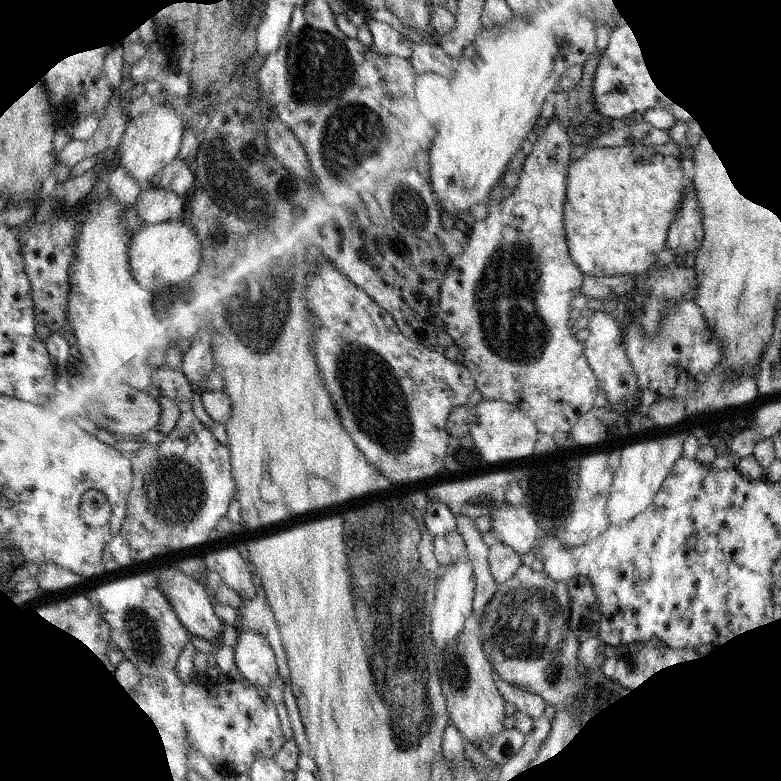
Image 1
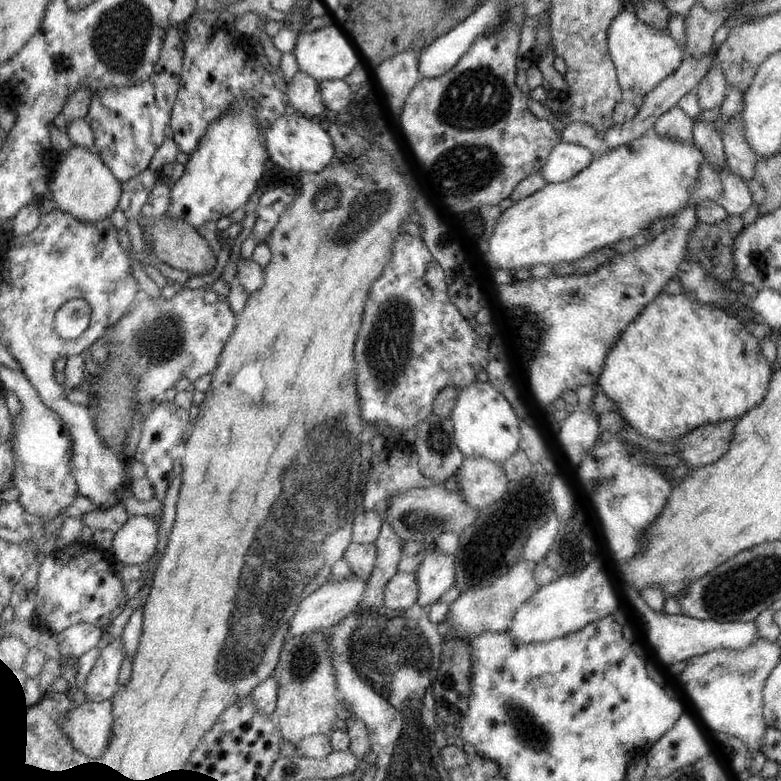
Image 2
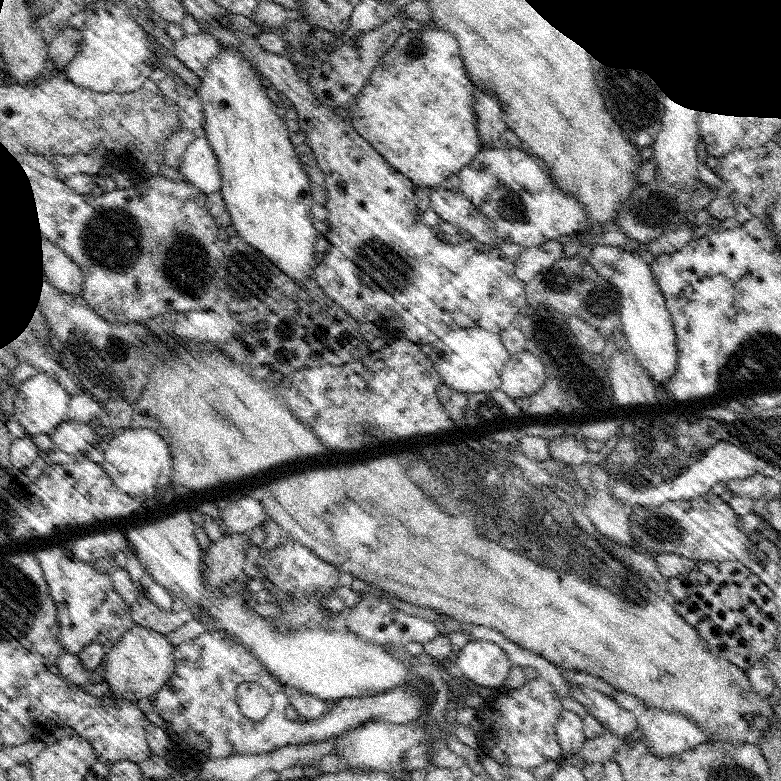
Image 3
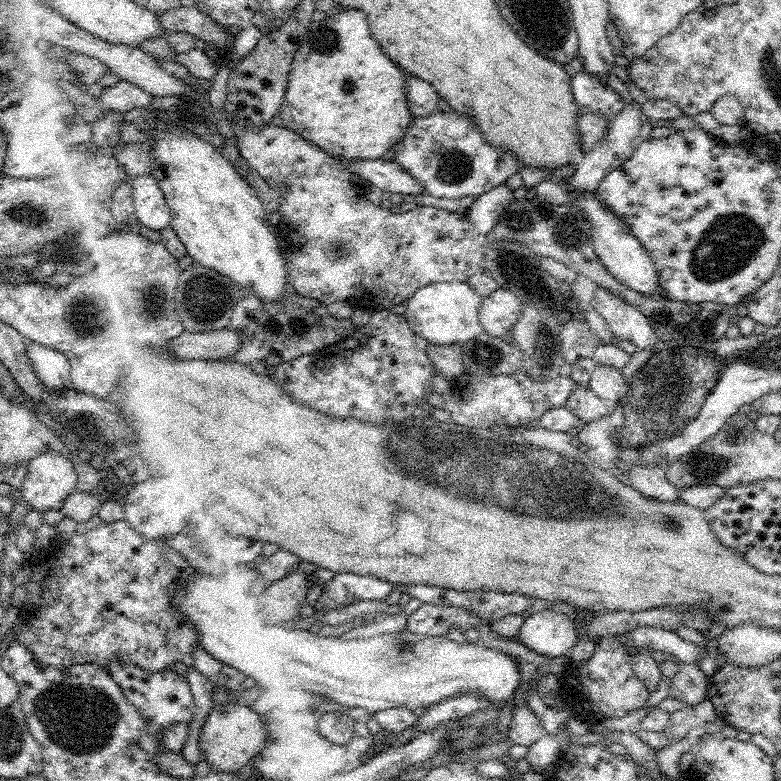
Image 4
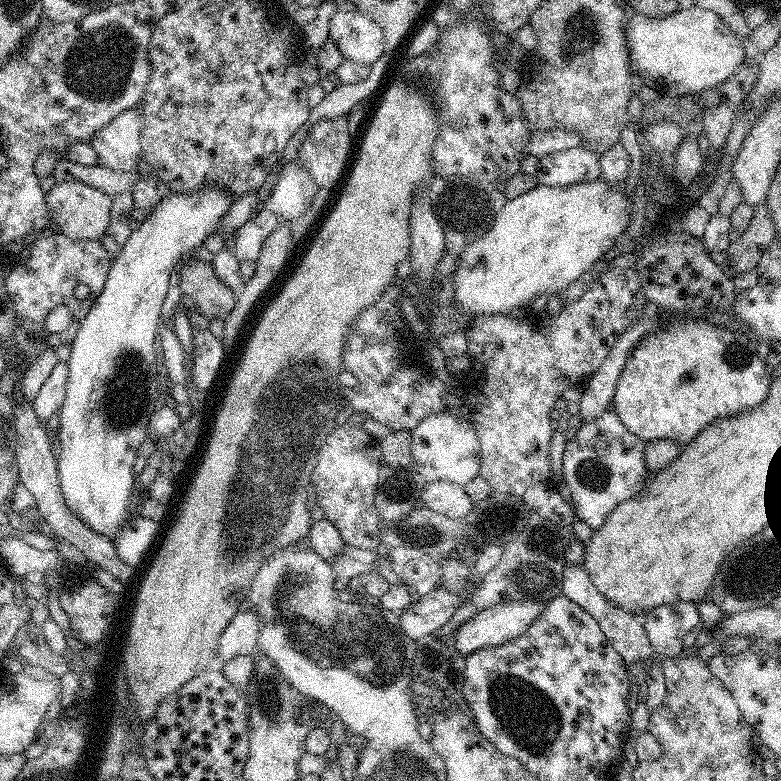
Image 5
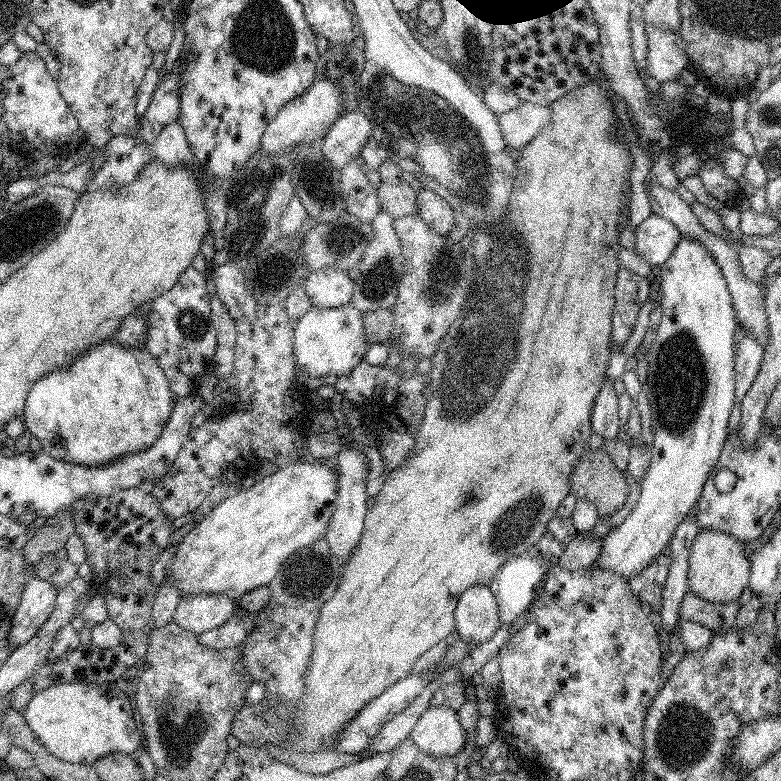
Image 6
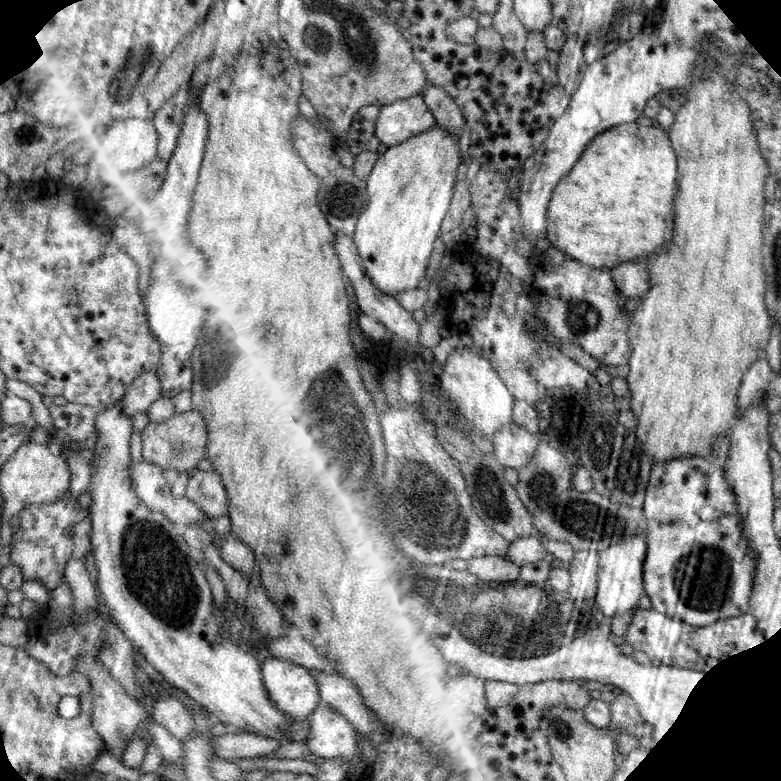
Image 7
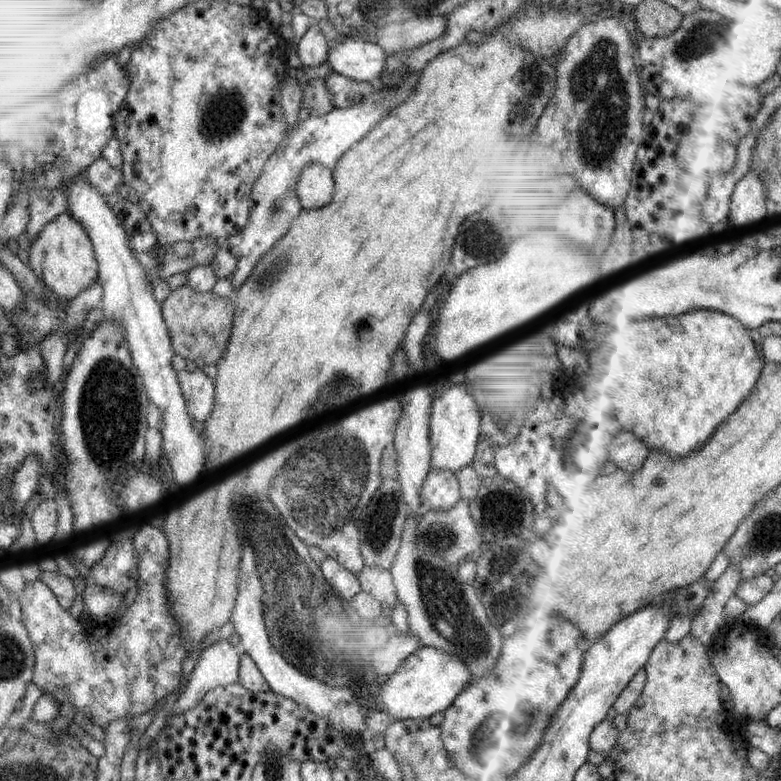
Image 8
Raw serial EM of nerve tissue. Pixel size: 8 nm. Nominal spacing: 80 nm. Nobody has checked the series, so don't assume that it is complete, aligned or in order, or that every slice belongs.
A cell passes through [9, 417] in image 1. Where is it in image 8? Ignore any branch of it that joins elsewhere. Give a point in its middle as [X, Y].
[64, 256]

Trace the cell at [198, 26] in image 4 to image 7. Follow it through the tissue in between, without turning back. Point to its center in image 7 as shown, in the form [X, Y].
[571, 67]

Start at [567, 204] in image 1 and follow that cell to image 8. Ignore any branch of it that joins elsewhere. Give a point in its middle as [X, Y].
[670, 380]

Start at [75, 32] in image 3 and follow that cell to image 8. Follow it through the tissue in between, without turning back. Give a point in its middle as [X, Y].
[653, 18]

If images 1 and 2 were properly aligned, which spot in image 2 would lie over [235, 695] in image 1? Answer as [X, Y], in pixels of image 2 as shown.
[93, 565]

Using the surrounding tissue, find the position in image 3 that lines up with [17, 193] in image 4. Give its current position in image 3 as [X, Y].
[77, 99]

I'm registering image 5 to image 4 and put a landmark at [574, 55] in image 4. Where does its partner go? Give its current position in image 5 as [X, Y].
[712, 606]

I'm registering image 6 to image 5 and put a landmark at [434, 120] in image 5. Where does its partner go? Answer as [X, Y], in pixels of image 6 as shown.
[327, 658]

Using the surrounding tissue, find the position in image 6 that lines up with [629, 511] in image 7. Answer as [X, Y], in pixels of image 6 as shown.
[277, 151]

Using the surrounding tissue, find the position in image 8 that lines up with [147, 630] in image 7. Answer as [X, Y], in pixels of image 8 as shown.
[75, 450]

